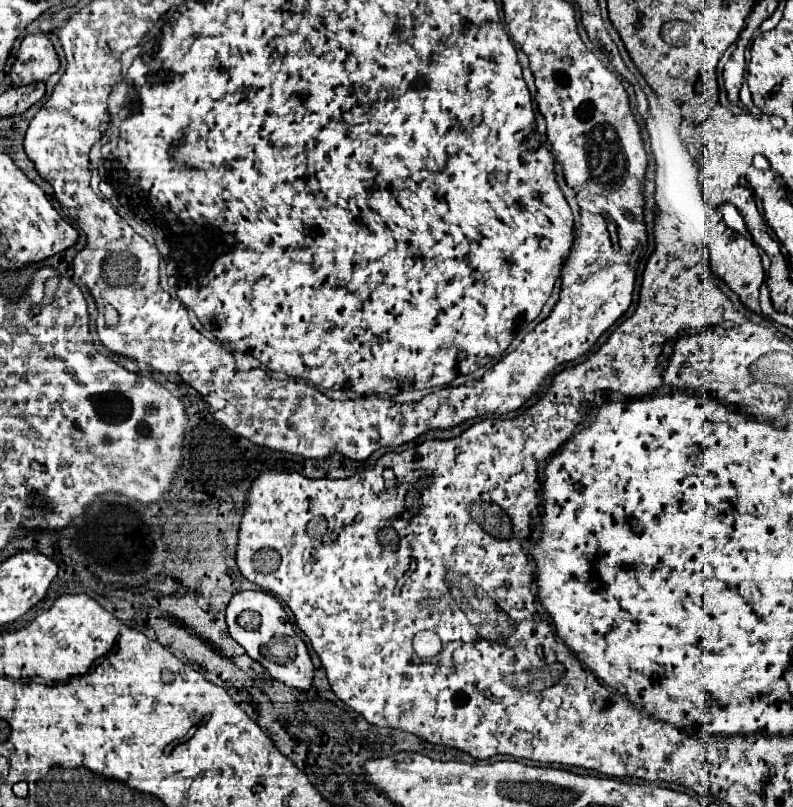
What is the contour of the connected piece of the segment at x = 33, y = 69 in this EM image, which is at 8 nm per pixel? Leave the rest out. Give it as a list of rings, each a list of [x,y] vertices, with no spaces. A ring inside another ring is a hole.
[[[39,33],[39,35],[27,35],[21,41],[19,55],[11,67],[11,83],[13,87],[47,81],[55,71],[59,69],[57,53],[51,45],[51,41]]]

